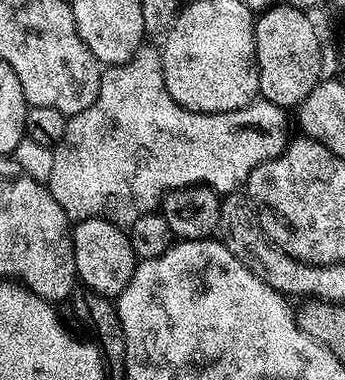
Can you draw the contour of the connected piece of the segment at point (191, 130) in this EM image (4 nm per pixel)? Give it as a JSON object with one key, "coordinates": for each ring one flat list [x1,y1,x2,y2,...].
{"coordinates":[[141,46,124,64,113,64,103,69,101,89,98,90,98,96,94,99,94,104,86,107,86,110,82,110,76,116,68,117,66,134,62,134,62,142,58,142,56,147,52,149,54,167,46,186,50,190,50,194,54,194,54,202,58,202,58,206,62,206,62,210,68,215,69,221,75,222,77,220,98,218,99,220,108,220,111,224,117,224,119,228,127,229,128,225,132,224,137,218,142,218,142,214,157,211,161,200,164,199,164,194,172,191,173,188,203,186,211,188,217,194,235,192,241,186,247,185,248,175,259,164,264,160,272,160,275,156,282,155,290,143,288,120,284,117,287,116,285,109,279,108,278,105,272,104,263,98,257,98,252,103,229,112,191,112,178,102,174,102,174,98,170,98,170,90,166,90,160,48,156,46,154,48,148,47]]}

